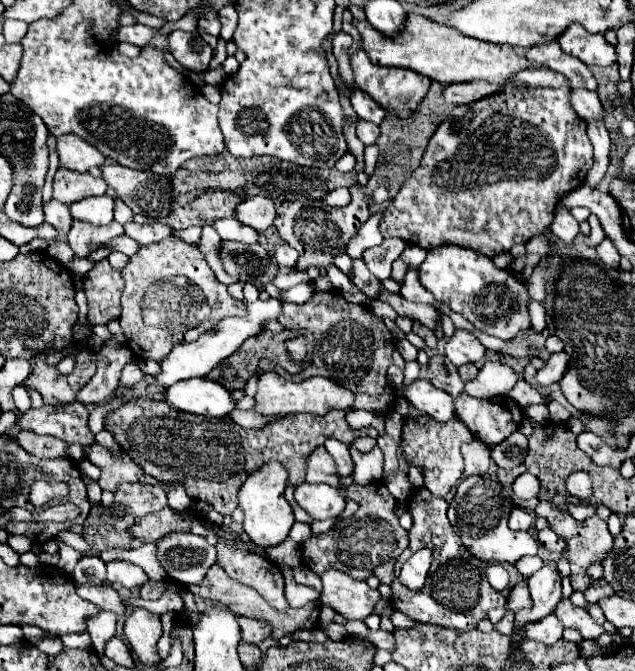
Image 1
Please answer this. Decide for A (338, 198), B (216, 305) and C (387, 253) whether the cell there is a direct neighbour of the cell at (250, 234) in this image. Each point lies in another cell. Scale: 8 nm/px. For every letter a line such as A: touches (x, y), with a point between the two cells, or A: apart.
A: apart
B: apart
C: apart

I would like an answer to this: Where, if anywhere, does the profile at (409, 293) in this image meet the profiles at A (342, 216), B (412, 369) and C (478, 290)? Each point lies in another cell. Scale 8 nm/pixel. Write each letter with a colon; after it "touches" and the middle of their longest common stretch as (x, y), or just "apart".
A: apart
B: apart
C: touches (423, 286)

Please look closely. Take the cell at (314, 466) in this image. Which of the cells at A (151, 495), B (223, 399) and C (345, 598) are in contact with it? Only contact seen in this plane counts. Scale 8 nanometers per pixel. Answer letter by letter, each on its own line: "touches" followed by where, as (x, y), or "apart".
A: apart
B: apart
C: apart

